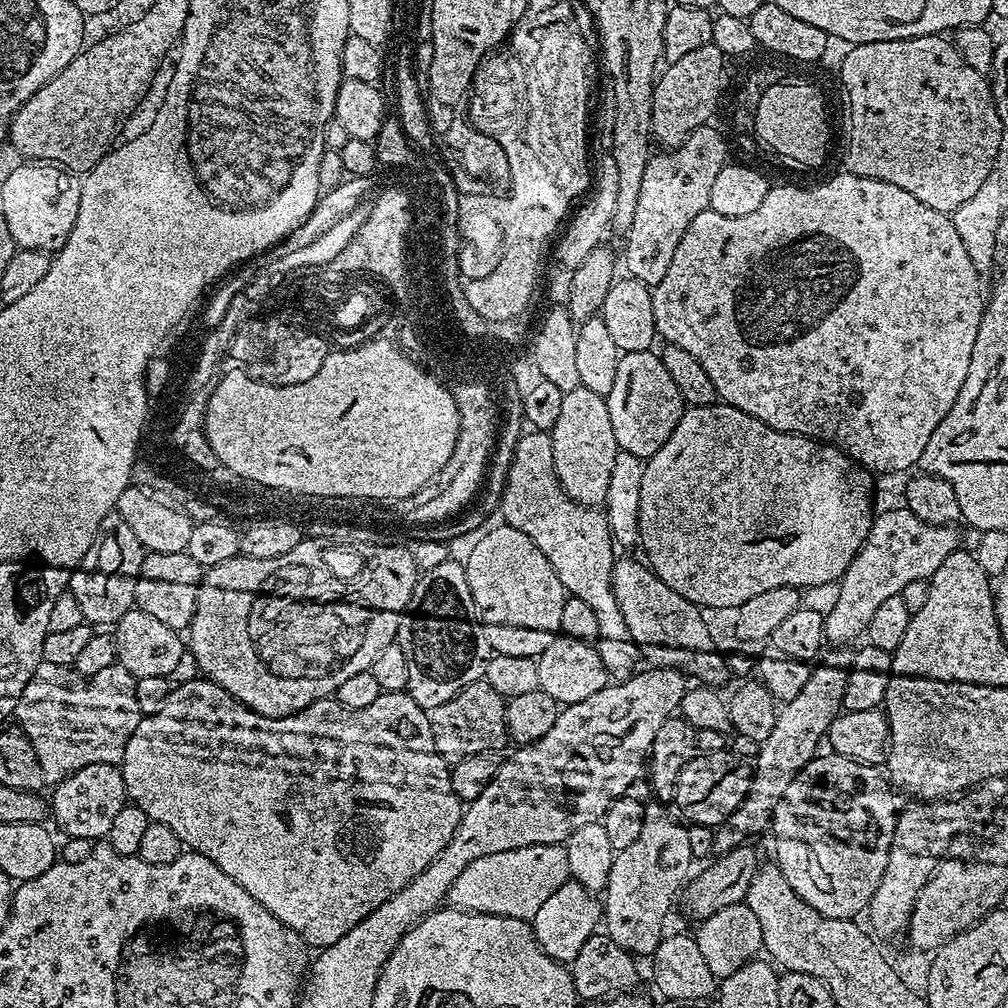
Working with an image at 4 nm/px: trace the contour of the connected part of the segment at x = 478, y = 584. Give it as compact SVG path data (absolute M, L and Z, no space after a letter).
M510 525L488 528L474 552L466 556L466 571L478 619L488 635L493 653L537 657L560 632L566 593L548 559Z

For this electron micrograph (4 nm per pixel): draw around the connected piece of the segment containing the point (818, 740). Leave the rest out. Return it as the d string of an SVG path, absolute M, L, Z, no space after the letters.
M832 650L828 656L832 664L824 664L821 668L813 667L810 682L802 686L802 694L779 705L774 730L770 730L770 738L763 740L755 753L756 764L754 763L750 790L746 798L738 806L738 810L730 813L715 829L712 851L717 857L727 856L740 845L747 845L751 836L769 831L774 810L778 802L782 802L782 794L786 794L790 782L794 782L800 771L821 751L829 726L841 715L844 706L848 674L843 667L840 669L836 664L851 665L854 657L851 651L844 651L848 650Z

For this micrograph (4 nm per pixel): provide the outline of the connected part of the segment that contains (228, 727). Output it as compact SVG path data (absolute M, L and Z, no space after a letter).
M195 678L180 684L169 691L166 706L158 710L158 714L145 716L138 722L138 730L130 734L130 742L126 742L126 750L122 761L124 785L128 791L128 800L137 804L144 811L151 823L170 826L174 834L184 844L185 849L202 854L214 862L246 894L250 894L274 918L281 920L289 932L296 932L309 945L316 944L317 949L328 947L338 942L342 934L346 934L358 922L362 922L382 902L386 902L398 890L402 890L450 842L460 824L462 801L454 794L450 764L436 752L434 734L431 733L429 713L414 702L407 691L381 692L370 706L362 706L362 710L350 710L337 704L335 699L325 698L309 704L301 712L293 716L263 716L250 710L240 700L235 700L222 686L207 678Z

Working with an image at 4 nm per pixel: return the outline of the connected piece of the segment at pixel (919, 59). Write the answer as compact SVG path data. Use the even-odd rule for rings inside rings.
M943 35L915 36L901 40L887 40L886 42L866 42L847 49L844 61L840 64L840 80L848 91L848 164L847 171L856 176L874 178L882 182L890 182L894 186L902 186L909 194L914 194L918 202L926 202L926 206L934 206L934 210L952 214L956 208L969 201L986 182L988 176L993 175L992 163L996 160L996 151L1000 148L1000 134L1002 127L1000 118L993 104L992 90L989 81L978 70L966 66L962 54L958 54L955 43Z

